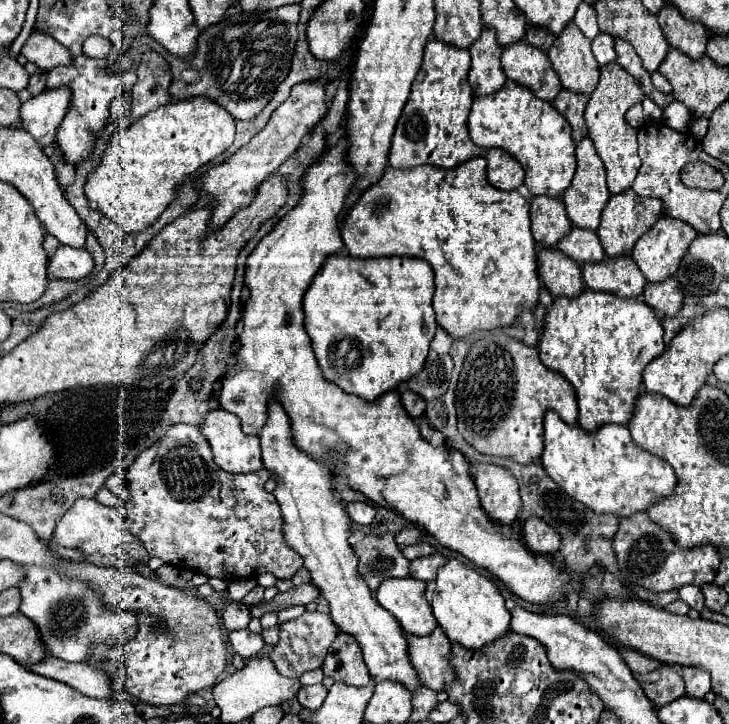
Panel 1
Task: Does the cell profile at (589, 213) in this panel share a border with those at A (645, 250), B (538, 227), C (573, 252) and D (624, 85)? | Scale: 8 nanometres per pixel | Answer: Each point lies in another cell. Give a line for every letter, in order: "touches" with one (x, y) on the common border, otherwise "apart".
A: apart
B: touches (566, 212)
C: touches (584, 228)
D: touches (602, 163)

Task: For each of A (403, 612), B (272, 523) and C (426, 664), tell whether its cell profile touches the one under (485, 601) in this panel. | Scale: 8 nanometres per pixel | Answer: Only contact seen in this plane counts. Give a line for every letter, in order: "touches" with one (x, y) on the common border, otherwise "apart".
A: touches (433, 615)
B: apart
C: touches (445, 634)

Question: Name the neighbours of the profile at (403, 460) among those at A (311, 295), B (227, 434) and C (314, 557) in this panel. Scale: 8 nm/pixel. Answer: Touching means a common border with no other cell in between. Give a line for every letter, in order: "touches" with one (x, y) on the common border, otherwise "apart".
A: touches (314, 352)
B: touches (239, 422)
C: touches (293, 435)

